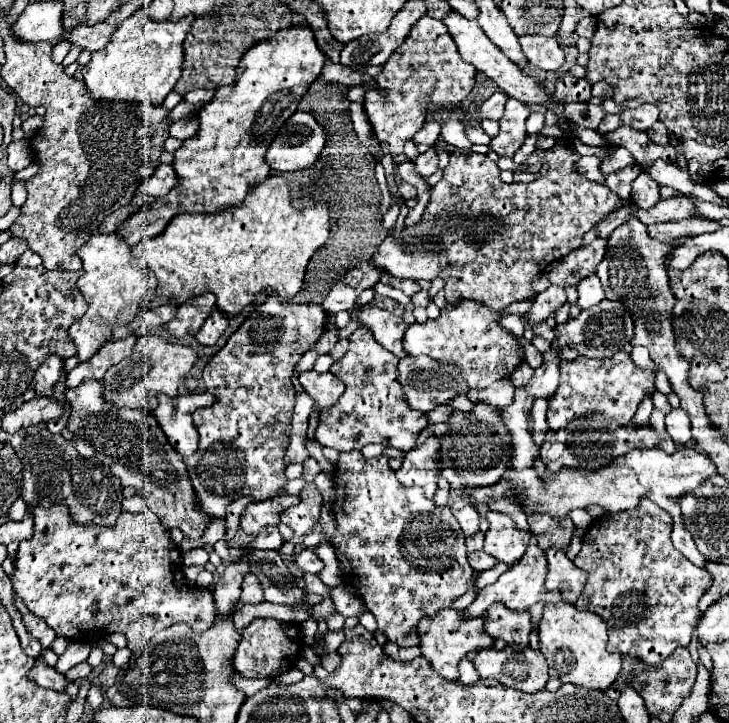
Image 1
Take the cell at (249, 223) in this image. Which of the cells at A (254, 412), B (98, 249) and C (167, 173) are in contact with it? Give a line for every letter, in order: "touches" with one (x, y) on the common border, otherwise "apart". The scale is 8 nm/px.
A: touches (279, 297)
B: touches (147, 268)
C: apart

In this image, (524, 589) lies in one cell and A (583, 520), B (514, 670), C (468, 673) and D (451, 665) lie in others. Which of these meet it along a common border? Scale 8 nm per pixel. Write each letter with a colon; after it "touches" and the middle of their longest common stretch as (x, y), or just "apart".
A: apart
B: apart
C: apart
D: touches (470, 617)

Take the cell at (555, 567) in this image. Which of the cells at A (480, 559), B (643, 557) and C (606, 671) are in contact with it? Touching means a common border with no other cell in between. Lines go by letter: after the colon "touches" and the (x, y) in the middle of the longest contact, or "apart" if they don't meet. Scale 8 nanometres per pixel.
A: apart
B: touches (586, 577)
C: touches (568, 602)

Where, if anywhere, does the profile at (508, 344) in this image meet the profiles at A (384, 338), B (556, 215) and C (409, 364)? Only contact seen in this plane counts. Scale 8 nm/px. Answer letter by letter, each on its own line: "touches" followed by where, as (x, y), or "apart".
A: touches (402, 341)
B: touches (481, 302)
C: touches (444, 362)

